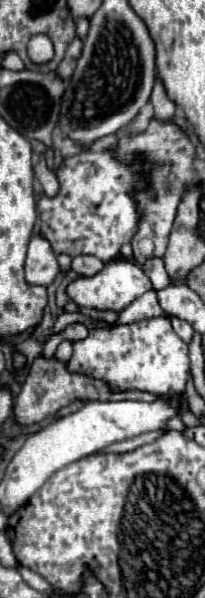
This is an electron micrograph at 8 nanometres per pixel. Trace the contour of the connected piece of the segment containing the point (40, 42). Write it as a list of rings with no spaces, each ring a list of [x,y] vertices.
[[[36,34],[30,38],[30,52],[32,54],[48,54],[48,58],[54,56],[54,50],[52,50],[52,42],[48,36],[44,34]]]

